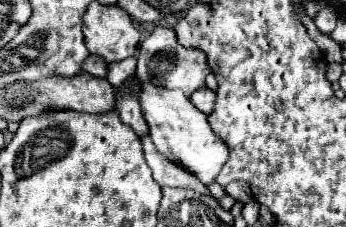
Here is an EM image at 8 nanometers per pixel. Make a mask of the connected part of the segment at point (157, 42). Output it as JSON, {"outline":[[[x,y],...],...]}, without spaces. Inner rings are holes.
{"outline":[[[157,25],[151,35],[141,43],[137,57],[137,77],[141,81],[153,81],[167,89],[181,89],[187,97],[191,97],[197,89],[205,87],[205,77],[211,73],[209,63],[205,61],[205,53],[199,49],[185,49],[177,41],[177,33],[171,27]]]}

